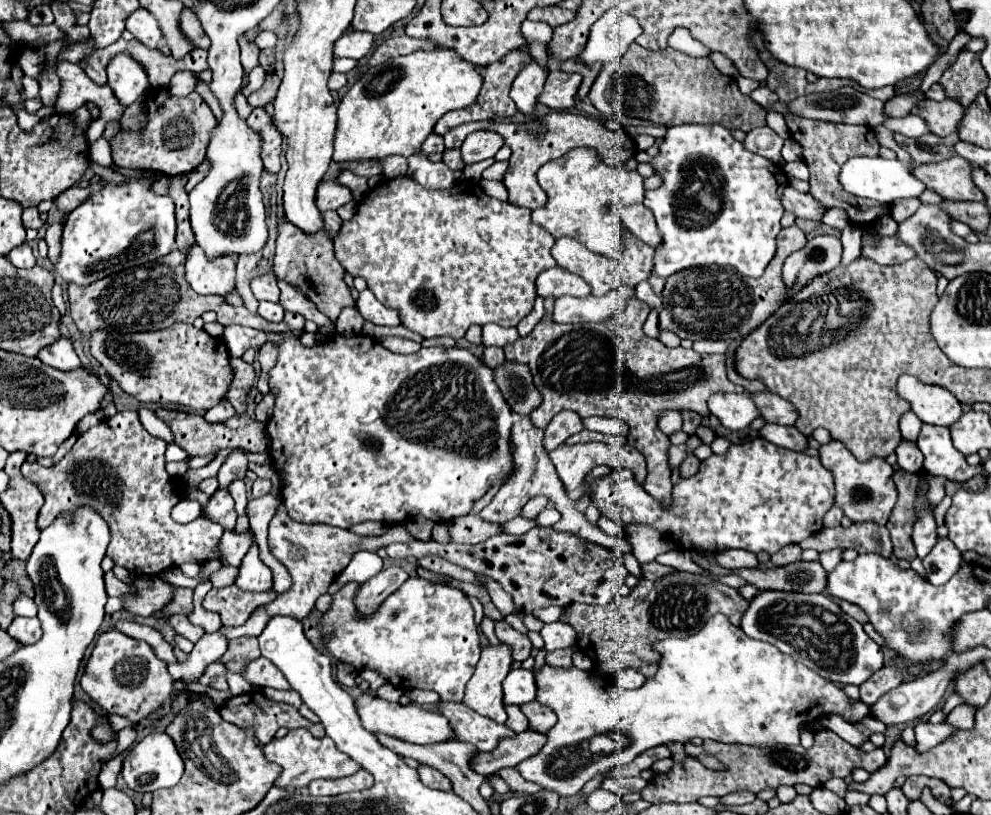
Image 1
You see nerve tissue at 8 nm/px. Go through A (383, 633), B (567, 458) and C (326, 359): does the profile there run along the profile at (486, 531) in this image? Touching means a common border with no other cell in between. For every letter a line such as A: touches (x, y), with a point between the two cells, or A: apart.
A: apart
B: apart
C: touches (458, 517)

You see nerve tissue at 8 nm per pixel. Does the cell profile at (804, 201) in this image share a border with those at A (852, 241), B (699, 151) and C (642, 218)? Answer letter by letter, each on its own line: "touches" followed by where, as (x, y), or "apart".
A: apart
B: touches (781, 198)
C: apart

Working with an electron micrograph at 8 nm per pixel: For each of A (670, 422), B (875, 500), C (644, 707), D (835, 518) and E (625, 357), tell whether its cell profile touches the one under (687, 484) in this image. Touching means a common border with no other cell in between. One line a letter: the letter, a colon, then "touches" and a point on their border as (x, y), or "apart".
A: apart
B: touches (831, 477)
C: apart
D: touches (824, 515)
E: touches (654, 496)

